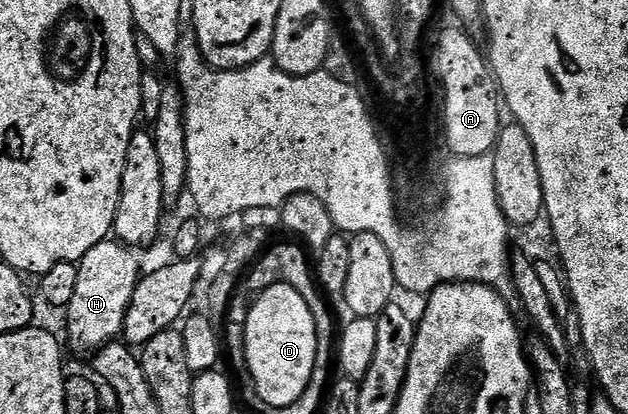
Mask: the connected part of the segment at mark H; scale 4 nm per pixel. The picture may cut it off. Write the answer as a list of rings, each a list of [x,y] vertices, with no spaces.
[[[118,239],[101,241],[89,254],[78,261],[77,290],[67,303],[67,336],[79,352],[95,354],[112,341],[120,339],[126,312],[130,308],[134,290],[141,279],[136,249],[120,244]]]

